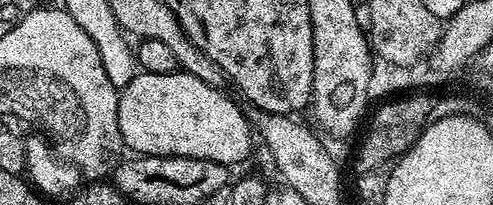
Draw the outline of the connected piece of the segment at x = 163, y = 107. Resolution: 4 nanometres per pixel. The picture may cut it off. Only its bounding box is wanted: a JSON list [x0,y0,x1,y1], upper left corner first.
[118,69,254,165]

